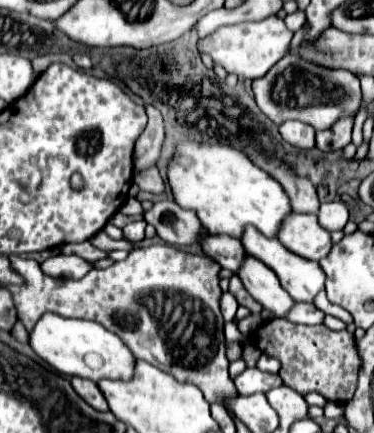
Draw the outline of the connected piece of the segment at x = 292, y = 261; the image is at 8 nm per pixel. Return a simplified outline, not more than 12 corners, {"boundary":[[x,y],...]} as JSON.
{"boundary":[[245,229],[245,251],[277,273],[295,301],[325,289],[319,263],[289,253],[279,239]]}

